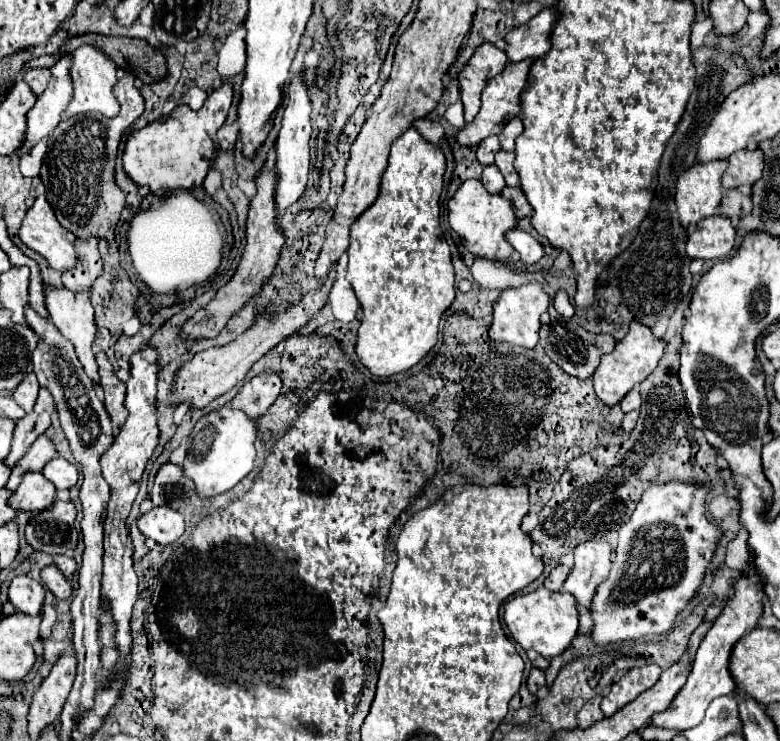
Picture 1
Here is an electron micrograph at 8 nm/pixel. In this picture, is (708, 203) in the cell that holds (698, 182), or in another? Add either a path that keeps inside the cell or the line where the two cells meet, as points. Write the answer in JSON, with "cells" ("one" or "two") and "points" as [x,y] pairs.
{"cells":"one","points":[[711,200]]}

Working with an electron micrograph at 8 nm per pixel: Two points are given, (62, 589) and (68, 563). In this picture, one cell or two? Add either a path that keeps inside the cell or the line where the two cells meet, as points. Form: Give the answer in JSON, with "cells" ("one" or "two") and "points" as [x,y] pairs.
{"cells":"two","points":[[53,564],[63,573],[63,576],[65,576],[65,578],[69,579]]}

